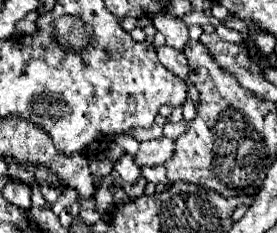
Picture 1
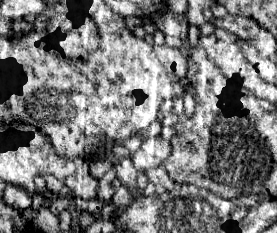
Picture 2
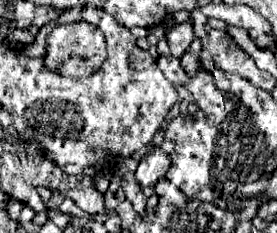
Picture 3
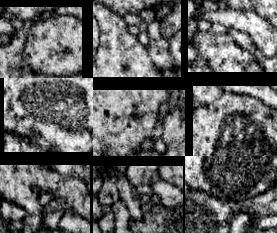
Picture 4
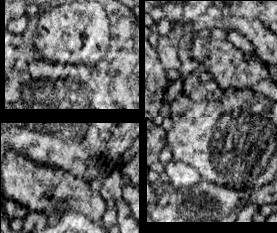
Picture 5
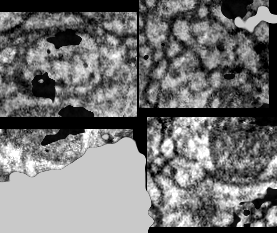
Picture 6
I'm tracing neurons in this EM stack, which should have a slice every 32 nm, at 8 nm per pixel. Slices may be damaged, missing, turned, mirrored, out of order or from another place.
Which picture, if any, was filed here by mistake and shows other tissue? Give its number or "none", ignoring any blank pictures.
none

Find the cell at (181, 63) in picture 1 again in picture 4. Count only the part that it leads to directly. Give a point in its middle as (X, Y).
(158, 48)

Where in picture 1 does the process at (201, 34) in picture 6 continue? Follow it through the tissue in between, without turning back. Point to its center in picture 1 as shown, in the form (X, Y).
(232, 58)

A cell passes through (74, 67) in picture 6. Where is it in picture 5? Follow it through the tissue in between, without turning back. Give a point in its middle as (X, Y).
(76, 32)

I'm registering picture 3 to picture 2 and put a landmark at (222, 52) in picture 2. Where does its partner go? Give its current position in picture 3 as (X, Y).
(218, 40)

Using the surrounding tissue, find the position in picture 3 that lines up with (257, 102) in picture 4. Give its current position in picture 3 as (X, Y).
(246, 82)

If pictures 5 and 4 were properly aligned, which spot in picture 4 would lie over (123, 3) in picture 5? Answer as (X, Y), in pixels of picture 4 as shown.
(113, 10)

